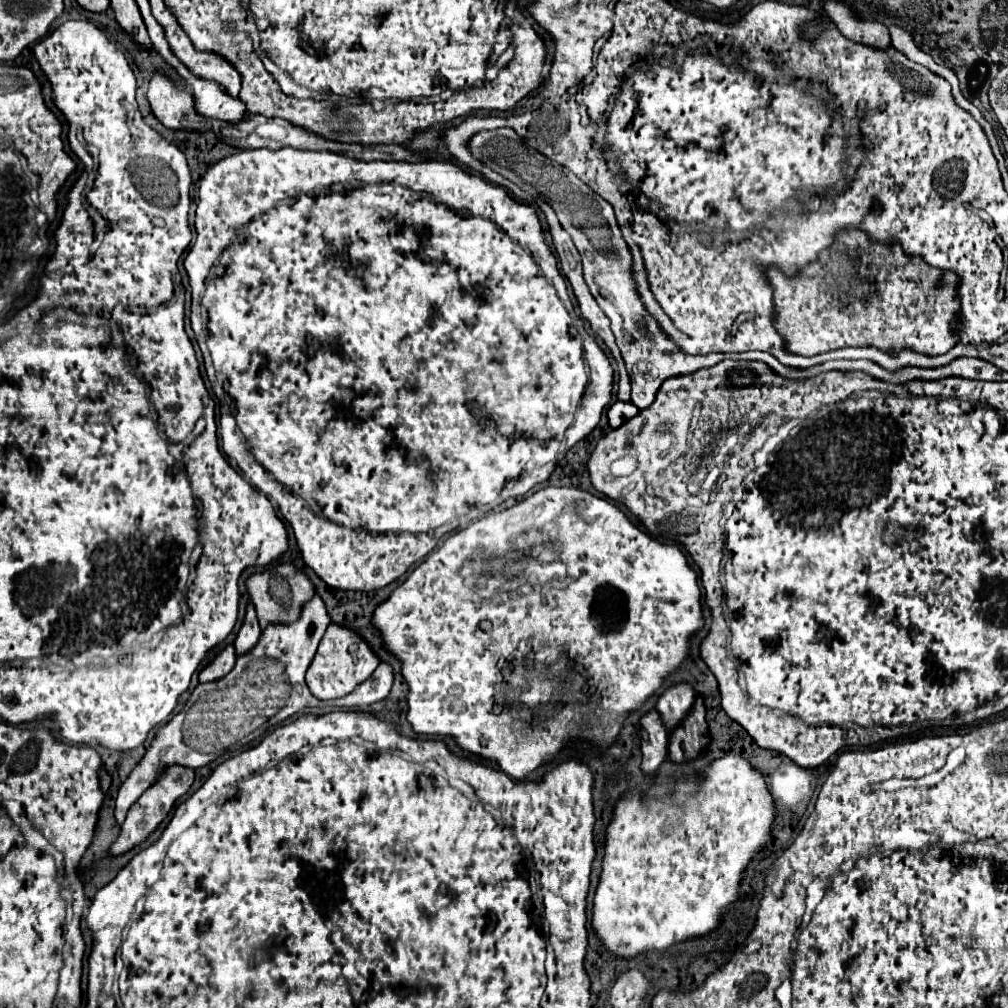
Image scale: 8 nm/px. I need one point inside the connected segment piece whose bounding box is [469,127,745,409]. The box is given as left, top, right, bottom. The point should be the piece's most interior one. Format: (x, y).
(650, 357)

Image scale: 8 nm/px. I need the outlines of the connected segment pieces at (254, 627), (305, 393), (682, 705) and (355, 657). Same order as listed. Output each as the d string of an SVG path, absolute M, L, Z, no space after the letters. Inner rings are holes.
M249 603L247 605L247 611L245 611L243 625L241 625L241 629L237 633L237 639L235 639L237 653L249 651L249 647L253 647L253 643L257 643L257 635L261 635L261 627L259 627L259 621L257 621L257 615L255 615L255 609L253 609L253 603Z
M249 149L225 157L209 167L199 187L195 217L197 241L185 257L183 265L189 273L193 291L191 327L197 343L201 343L199 347L209 347L205 347L205 365L209 373L213 365L213 373L209 375L213 389L217 383L217 387L221 387L221 391L215 391L215 395L219 399L221 411L219 429L223 449L255 487L277 501L281 515L293 527L303 561L329 587L335 589L373 591L397 581L413 563L421 561L437 547L441 535L447 535L455 531L455 527L459 527L455 523L457 519L465 517L467 525L473 521L473 517L483 517L481 513L485 513L487 509L495 509L505 499L525 495L529 489L543 483L553 473L557 463L565 457L565 453L597 427L601 411L611 399L613 369L595 339L585 331L583 319L573 309L566 279L559 273L557 259L545 243L543 229L533 207L517 203L505 189L493 187L477 175L465 173L465 181L457 181L459 171L463 169L445 161L359 161L333 151ZM589 351L593 351L593 375L591 359L587 355Z
M689 683L671 685L669 689L665 689L659 695L657 711L659 711L667 731L671 731L673 723L677 723L677 719L681 719L681 715L685 715L685 711L689 711L689 707L693 705L693 699L695 699L695 691Z
M331 623L307 669L305 681L317 699L337 699L337 697L345 697L359 683L363 683L375 671L377 665L379 665L379 657L373 653L369 643L355 629L339 623Z

